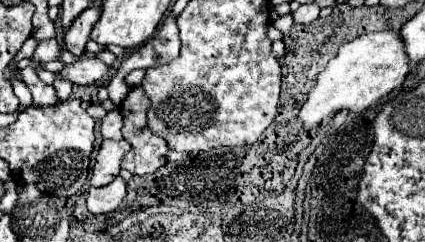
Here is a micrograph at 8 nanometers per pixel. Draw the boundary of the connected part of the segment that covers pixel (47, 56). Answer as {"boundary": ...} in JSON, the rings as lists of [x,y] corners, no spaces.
{"boundary":[[[56,39],[39,41],[37,48],[32,56],[33,61],[51,62],[57,61],[60,55],[60,46]]]}

